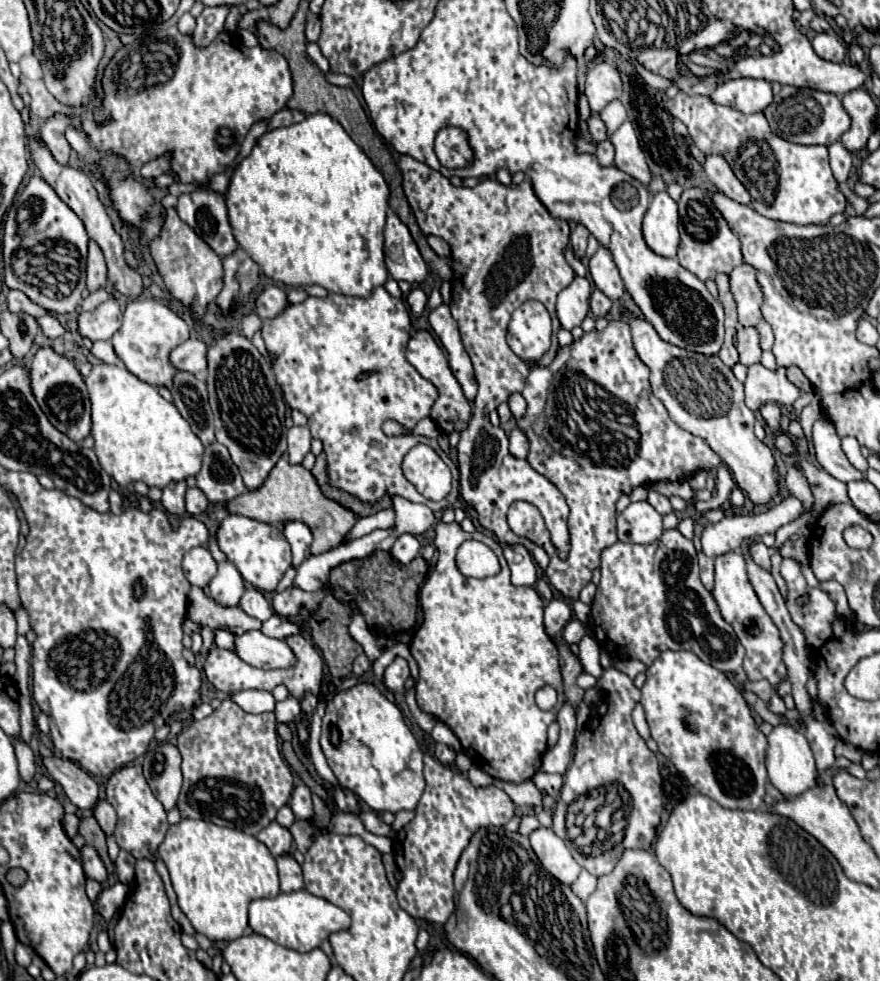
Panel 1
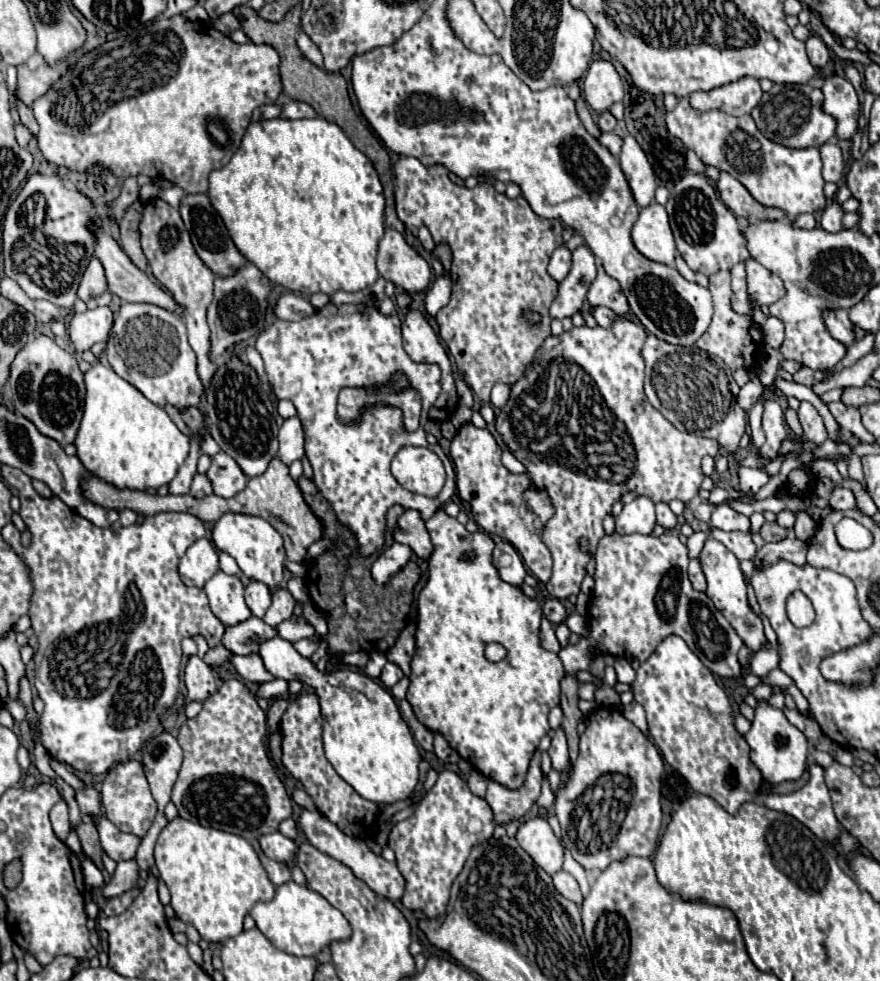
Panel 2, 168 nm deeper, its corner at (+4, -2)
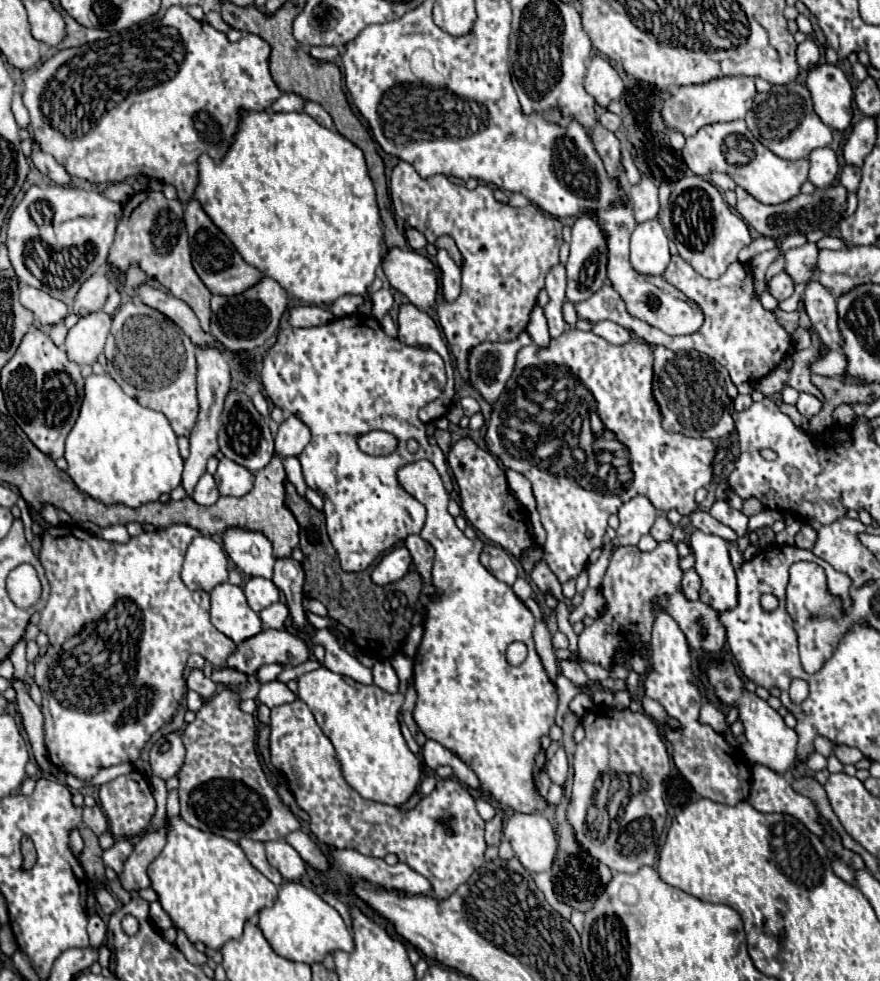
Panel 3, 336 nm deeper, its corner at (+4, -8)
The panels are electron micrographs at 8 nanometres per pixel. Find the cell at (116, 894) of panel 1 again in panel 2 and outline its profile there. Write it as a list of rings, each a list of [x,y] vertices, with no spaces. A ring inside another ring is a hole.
[[[135,859],[117,863],[117,871],[113,873],[111,881],[103,887],[103,897],[109,901],[113,897],[119,897],[125,891],[131,891],[137,881],[137,871],[139,871],[139,867],[137,867]]]

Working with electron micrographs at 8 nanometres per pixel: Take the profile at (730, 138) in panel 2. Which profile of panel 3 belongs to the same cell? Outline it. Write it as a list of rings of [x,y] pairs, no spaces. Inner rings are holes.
[[[731,121],[731,123],[713,123],[703,127],[697,135],[689,137],[683,147],[683,159],[687,167],[695,175],[709,175],[713,171],[727,173],[737,185],[741,185],[749,195],[765,205],[777,205],[789,201],[791,197],[799,195],[803,181],[807,181],[809,161],[787,161],[771,153],[765,145],[761,145],[751,131],[747,129],[745,121]]]

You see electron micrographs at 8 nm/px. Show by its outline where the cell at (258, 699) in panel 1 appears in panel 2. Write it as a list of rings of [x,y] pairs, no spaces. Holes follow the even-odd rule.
[[[275,679],[275,681],[269,681],[269,683],[263,683],[257,691],[255,691],[255,699],[267,699],[267,701],[275,701],[283,695],[287,695],[287,681],[283,679]]]

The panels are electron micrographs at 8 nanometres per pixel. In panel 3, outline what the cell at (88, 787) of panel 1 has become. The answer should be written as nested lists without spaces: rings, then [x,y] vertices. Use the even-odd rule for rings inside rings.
[[[99,805],[95,807],[85,807],[83,809],[83,823],[95,833],[95,835],[103,835],[107,833],[107,817],[101,811]]]

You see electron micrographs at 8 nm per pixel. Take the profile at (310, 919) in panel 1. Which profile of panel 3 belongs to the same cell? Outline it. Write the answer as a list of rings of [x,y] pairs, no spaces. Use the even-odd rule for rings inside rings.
[[[285,881],[279,887],[279,897],[275,905],[269,909],[261,909],[259,929],[263,931],[265,939],[269,941],[269,945],[277,955],[307,965],[323,961],[327,953],[333,953],[337,949],[341,951],[355,949],[353,937],[341,915],[327,901],[323,901],[313,889],[297,881]]]

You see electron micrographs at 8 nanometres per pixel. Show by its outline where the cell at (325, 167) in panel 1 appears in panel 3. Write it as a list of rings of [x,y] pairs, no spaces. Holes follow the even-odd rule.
[[[241,109],[241,125],[237,125],[237,133],[233,135],[233,145],[229,147],[229,153],[225,153],[221,163],[217,165],[209,155],[201,155],[197,159],[197,163],[199,163],[199,183],[195,187],[193,199],[197,199],[201,203],[201,207],[211,217],[211,221],[229,237],[229,241],[235,245],[235,249],[241,253],[241,257],[249,265],[257,267],[263,275],[275,279],[291,297],[301,299],[305,303],[313,303],[313,305],[333,305],[335,299],[339,299],[341,295],[367,293],[369,285],[375,279],[375,271],[381,265],[383,231],[379,227],[381,217],[379,217],[379,209],[377,209],[377,201],[375,201],[373,181],[369,179],[367,165],[365,165],[365,159],[363,159],[363,153],[359,147],[355,147],[351,141],[347,141],[337,131],[331,131],[331,129],[319,125],[313,117],[309,117],[303,111],[293,111],[293,113],[253,111],[253,113],[245,113],[245,109]]]

